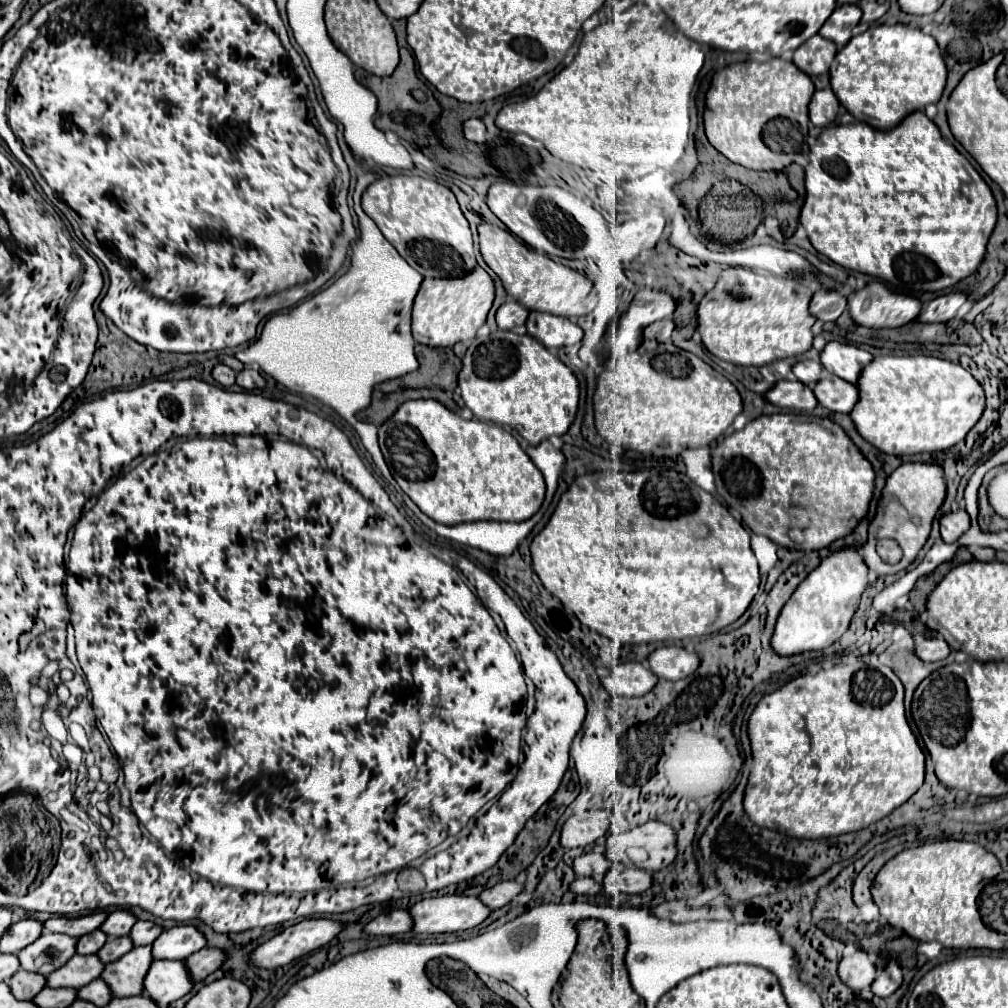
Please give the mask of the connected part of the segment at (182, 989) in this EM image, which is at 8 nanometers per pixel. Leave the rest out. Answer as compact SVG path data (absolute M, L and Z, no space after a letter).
M153 961L143 979L143 993L159 1007L177 1001L191 989L193 983L187 979L187 971L183 971L183 961Z

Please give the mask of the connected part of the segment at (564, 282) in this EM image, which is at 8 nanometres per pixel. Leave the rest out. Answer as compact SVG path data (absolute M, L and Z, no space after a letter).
M491 223L479 225L479 249L481 249L483 261L501 279L507 295L515 297L529 311L545 311L561 317L581 315L583 299L593 289L593 283L585 275L569 269L567 265L555 263L547 255L527 247L509 231L503 231Z

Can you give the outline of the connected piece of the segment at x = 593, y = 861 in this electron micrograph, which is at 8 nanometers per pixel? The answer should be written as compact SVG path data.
M585 853L579 855L573 861L573 871L575 875L583 875L583 877L593 877L593 879L603 879L603 875L611 869L611 863L607 863L607 857L601 853Z

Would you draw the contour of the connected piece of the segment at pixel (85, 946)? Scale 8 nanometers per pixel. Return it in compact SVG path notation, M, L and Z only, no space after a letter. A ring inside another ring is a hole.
M95 929L79 939L79 943L75 945L75 951L79 955L93 955L95 951L99 951L99 947L103 947L105 939L107 939L107 935L103 935L99 929Z

